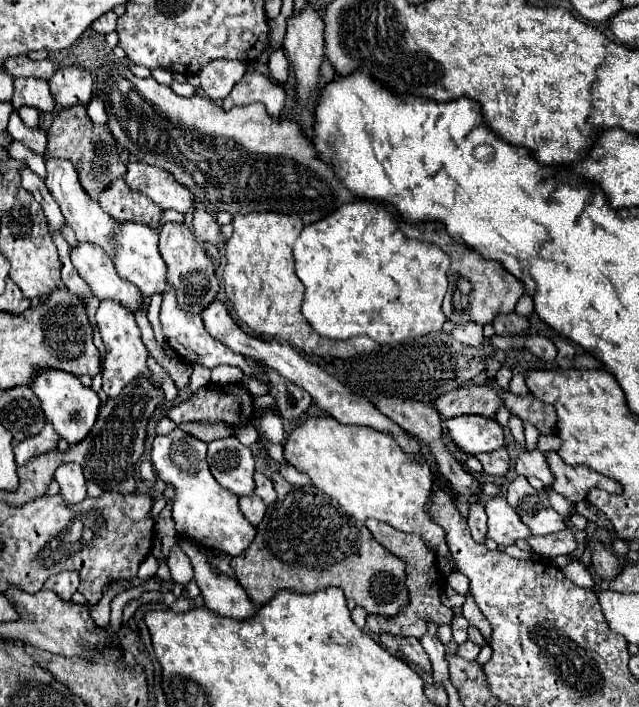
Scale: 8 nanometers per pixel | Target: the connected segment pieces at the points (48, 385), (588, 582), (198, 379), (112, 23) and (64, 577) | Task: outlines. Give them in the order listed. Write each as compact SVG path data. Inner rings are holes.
M40 369L36 371L36 377L32 377L30 387L42 403L46 421L56 429L60 437L64 437L68 443L78 443L88 435L98 417L100 399L94 391L90 391L90 387L84 387L76 375L64 373L60 369Z
M572 561L568 567L562 569L562 575L568 577L572 583L580 585L580 587L594 587L594 581L592 581L592 575L588 573L588 569L580 563L580 561Z
M195 364L193 367L193 373L189 383L190 395L193 395L198 391L200 387L204 387L210 384L210 369L200 365Z
M114 11L104 13L102 17L98 17L98 19L92 23L92 27L94 27L96 33L102 33L102 35L114 31L114 29L116 29L116 13L114 13Z
M62 571L58 575L52 575L44 587L54 591L60 599L70 601L72 595L78 591L78 585L80 585L80 577L76 571Z

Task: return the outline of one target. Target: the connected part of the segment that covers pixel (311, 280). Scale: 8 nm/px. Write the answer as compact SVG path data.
M344 203L326 219L306 225L294 243L294 261L296 275L306 287L302 315L316 333L328 339L366 335L384 345L440 331L446 323L442 299L448 289L448 255L434 243L408 239L398 229L394 215L378 203Z

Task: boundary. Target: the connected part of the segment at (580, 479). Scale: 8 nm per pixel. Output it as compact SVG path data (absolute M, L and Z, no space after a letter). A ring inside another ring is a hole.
M554 451L548 453L546 459L556 475L552 489L556 493L564 495L566 499L570 499L572 503L582 501L586 497L588 489L592 489L592 487L604 489L608 493L620 493L620 485L616 481L610 481L608 477L604 477L588 467L568 467Z

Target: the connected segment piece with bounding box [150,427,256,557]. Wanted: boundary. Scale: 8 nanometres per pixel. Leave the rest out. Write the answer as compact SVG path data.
M174 429L170 435L158 435L152 443L150 451L156 475L174 487L174 505L172 519L176 523L176 531L184 539L192 539L206 549L218 549L228 555L240 555L254 539L256 529L238 509L238 497L228 489L220 487L212 477L206 463L206 443L196 441L196 437L184 433L182 429Z

